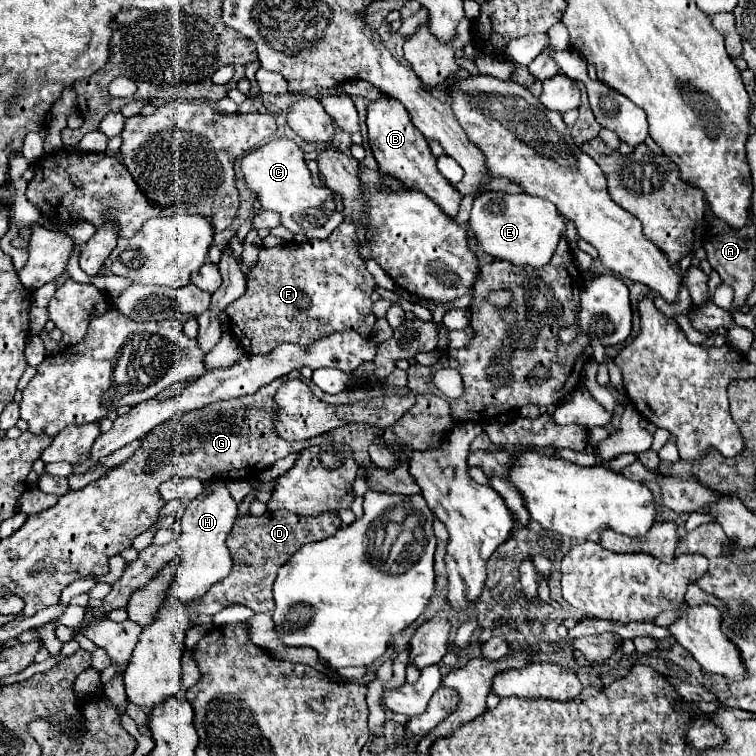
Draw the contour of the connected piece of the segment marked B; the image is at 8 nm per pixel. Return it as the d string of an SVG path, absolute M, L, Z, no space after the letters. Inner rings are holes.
M383 95L379 101L373 101L367 105L367 129L369 129L369 145L375 155L375 161L379 165L381 173L393 173L399 181L405 181L407 187L425 193L429 199L433 199L449 217L457 217L461 195L455 191L455 187L437 171L427 139L415 129L411 123L411 117L403 105L399 105L393 97Z

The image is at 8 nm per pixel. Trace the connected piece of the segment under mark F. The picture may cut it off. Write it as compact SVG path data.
M351 221L341 223L327 241L307 243L285 243L273 249L261 247L257 253L257 263L247 271L247 291L235 303L231 303L225 313L231 319L235 337L251 349L251 353L269 353L281 343L309 345L321 337L335 331L357 331L361 337L371 337L377 317L371 311L371 293L375 291L375 279L365 267L357 253L357 227Z

